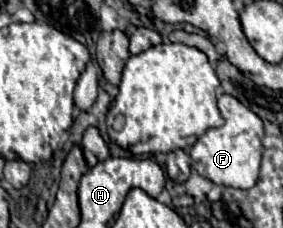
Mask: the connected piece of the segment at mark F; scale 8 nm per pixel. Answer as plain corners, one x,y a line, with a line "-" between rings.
222,95
218,99
218,109
224,117
224,125
216,129
208,129
192,147
192,167
212,183
220,187
236,187
236,189
252,189
258,181
260,173
260,157
262,157
262,137
264,123
262,119
242,105
232,95

